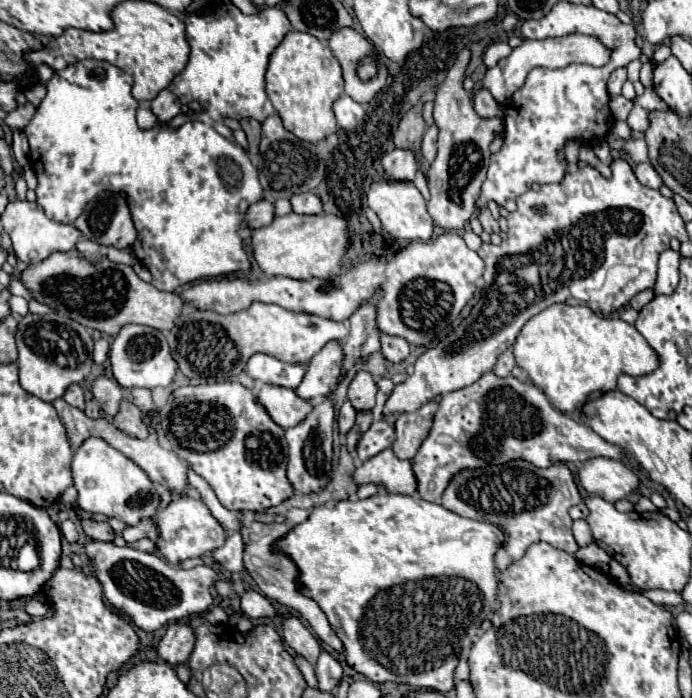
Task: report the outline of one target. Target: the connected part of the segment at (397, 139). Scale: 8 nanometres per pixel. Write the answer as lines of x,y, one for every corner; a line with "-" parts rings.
412,108
412,110
400,120
398,130
394,132
394,144
396,144
396,148
414,150
414,152
416,152
418,166
420,166
420,170
422,170
424,176
426,176
426,164
424,164
424,158
422,158
422,154
420,154
420,142
422,142
424,130
426,130
426,124
424,124
424,120
422,120
420,108

